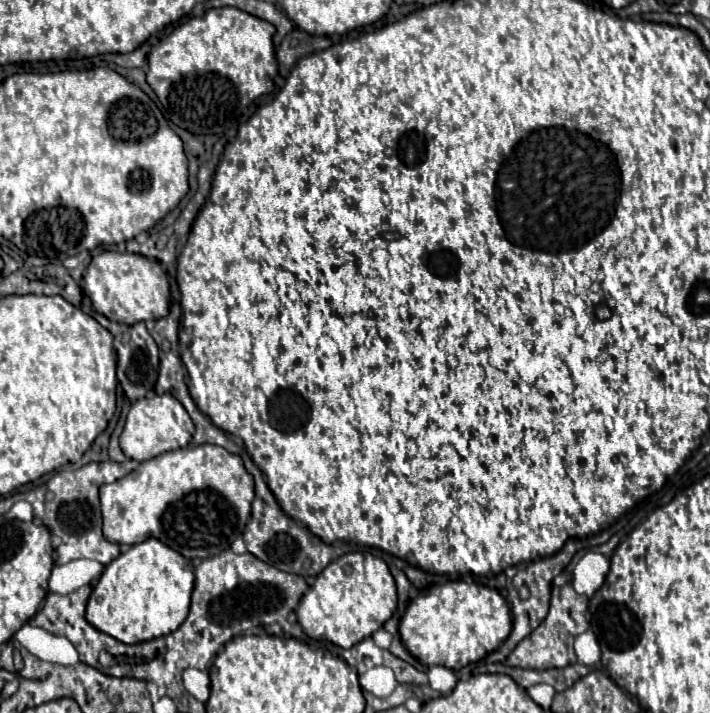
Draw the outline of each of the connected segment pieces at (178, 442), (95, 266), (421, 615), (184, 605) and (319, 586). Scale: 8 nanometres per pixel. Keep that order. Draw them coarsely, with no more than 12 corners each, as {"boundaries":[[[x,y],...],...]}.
{"boundaries":[[[172,394],[132,404],[120,436],[144,462],[188,446],[194,424]],[[102,252],[84,294],[108,320],[168,316],[170,284],[160,262]],[[448,582],[400,620],[424,664],[460,670],[512,630],[498,590]],[[156,538],[112,560],[86,606],[138,644],[188,616],[194,572]],[[368,552],[330,562],[296,608],[352,648],[390,620],[396,582]]]}

